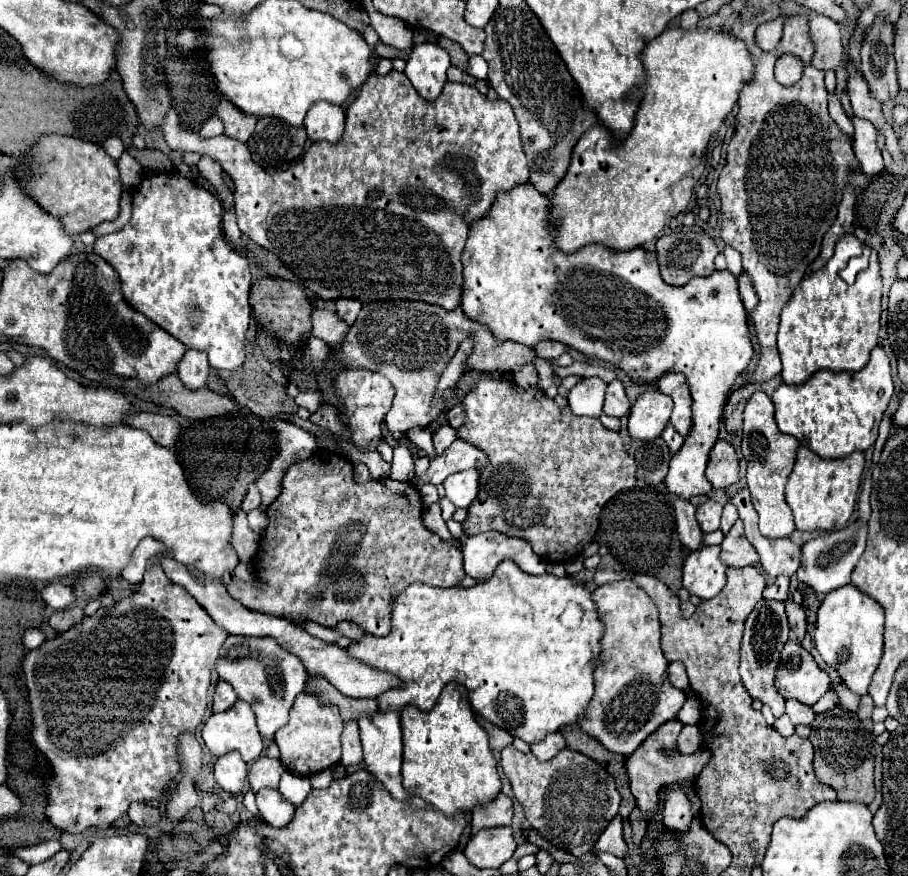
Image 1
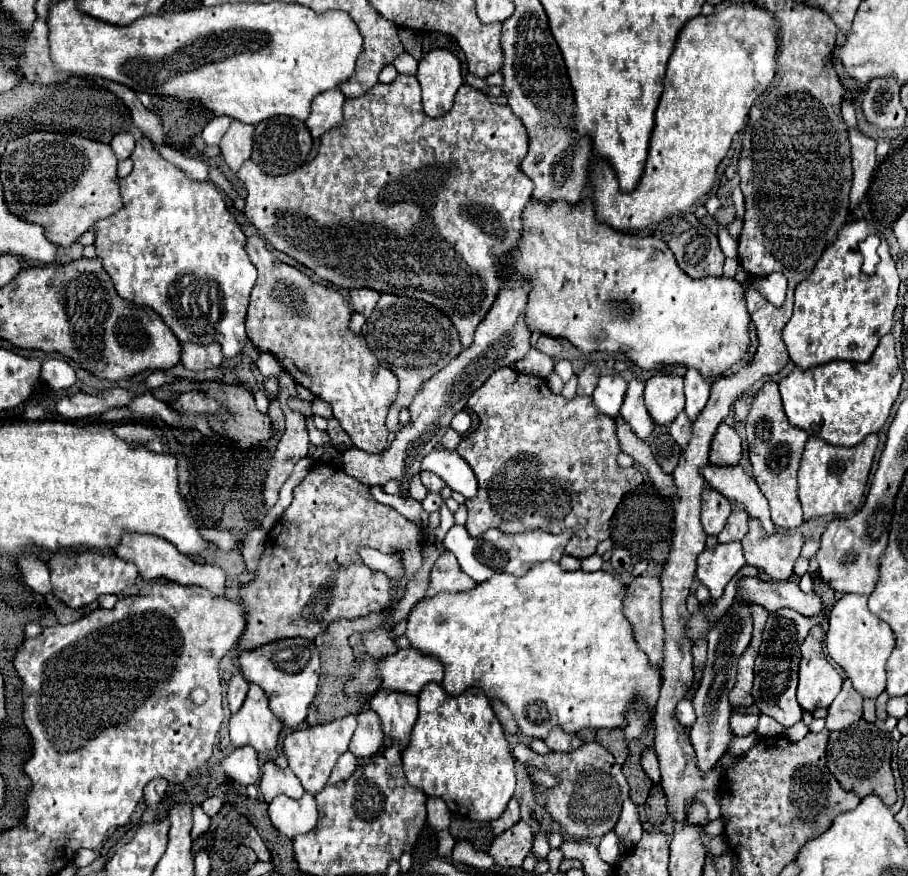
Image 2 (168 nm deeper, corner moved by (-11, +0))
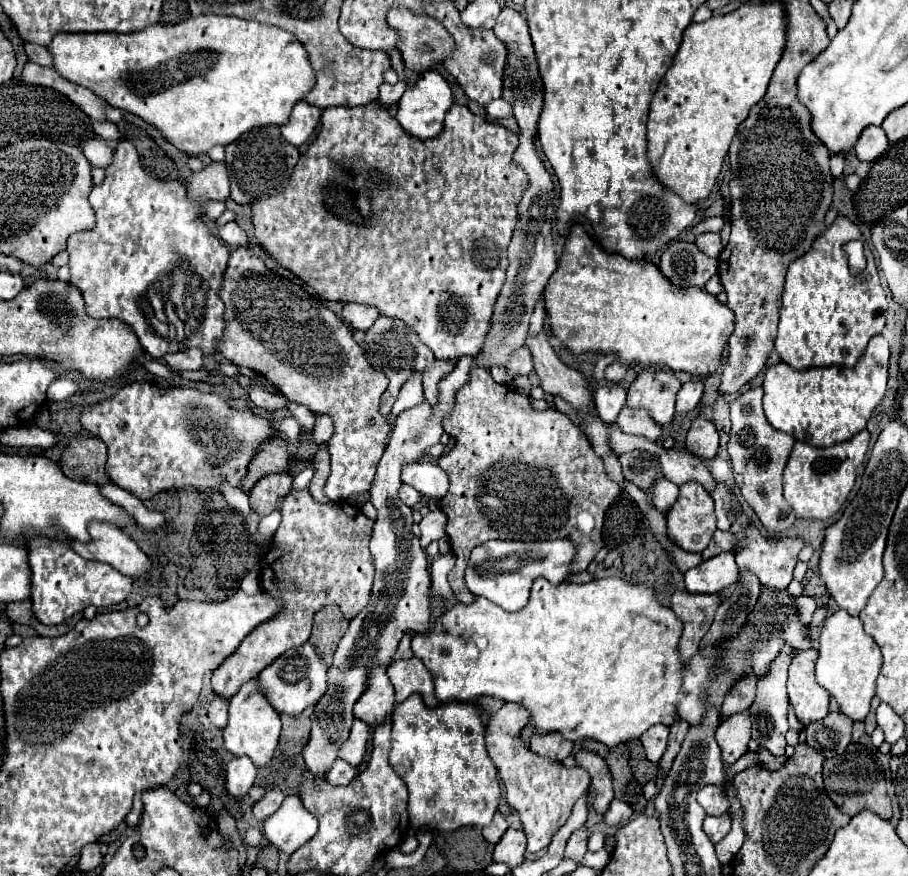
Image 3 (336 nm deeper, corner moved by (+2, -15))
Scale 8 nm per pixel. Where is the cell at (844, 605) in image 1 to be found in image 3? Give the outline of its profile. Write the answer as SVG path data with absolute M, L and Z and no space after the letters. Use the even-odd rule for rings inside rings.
M845 609L831 613L819 635L819 657L815 663L815 679L835 697L839 709L853 721L863 721L875 697L875 681L881 669L881 653L877 643L863 631L859 617L849 615Z

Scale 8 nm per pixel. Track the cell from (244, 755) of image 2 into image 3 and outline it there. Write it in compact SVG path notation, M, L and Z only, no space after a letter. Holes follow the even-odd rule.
M233 757L225 769L225 789L233 797L245 797L255 781L255 765L249 757Z

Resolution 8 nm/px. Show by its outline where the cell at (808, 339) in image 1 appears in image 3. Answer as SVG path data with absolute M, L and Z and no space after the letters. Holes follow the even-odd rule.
M843 215L835 219L833 225L827 227L825 235L813 243L811 251L805 253L801 259L793 261L787 271L785 291L783 291L783 305L781 305L781 319L779 331L775 339L775 351L779 353L781 361L797 371L813 369L813 367L855 367L871 337L879 335L885 325L887 317L887 295L879 283L875 261L867 263L867 269L861 277L853 277L847 263L847 253L841 249L847 241L861 239L861 231Z

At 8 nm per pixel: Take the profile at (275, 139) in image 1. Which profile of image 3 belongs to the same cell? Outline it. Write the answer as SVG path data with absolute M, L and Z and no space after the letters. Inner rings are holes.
M275 125L259 127L241 135L237 141L227 145L225 151L225 163L231 175L231 199L241 205L281 193L287 187L289 175L299 161L299 149L285 143L281 131Z

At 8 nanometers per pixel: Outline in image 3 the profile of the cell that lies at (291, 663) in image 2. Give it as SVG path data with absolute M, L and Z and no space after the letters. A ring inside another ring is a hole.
M309 641L303 643L297 651L283 653L257 675L257 689L267 697L267 701L279 715L283 713L299 715L307 705L317 703L323 697L325 687L327 687L327 665L323 663L323 659L317 657Z

